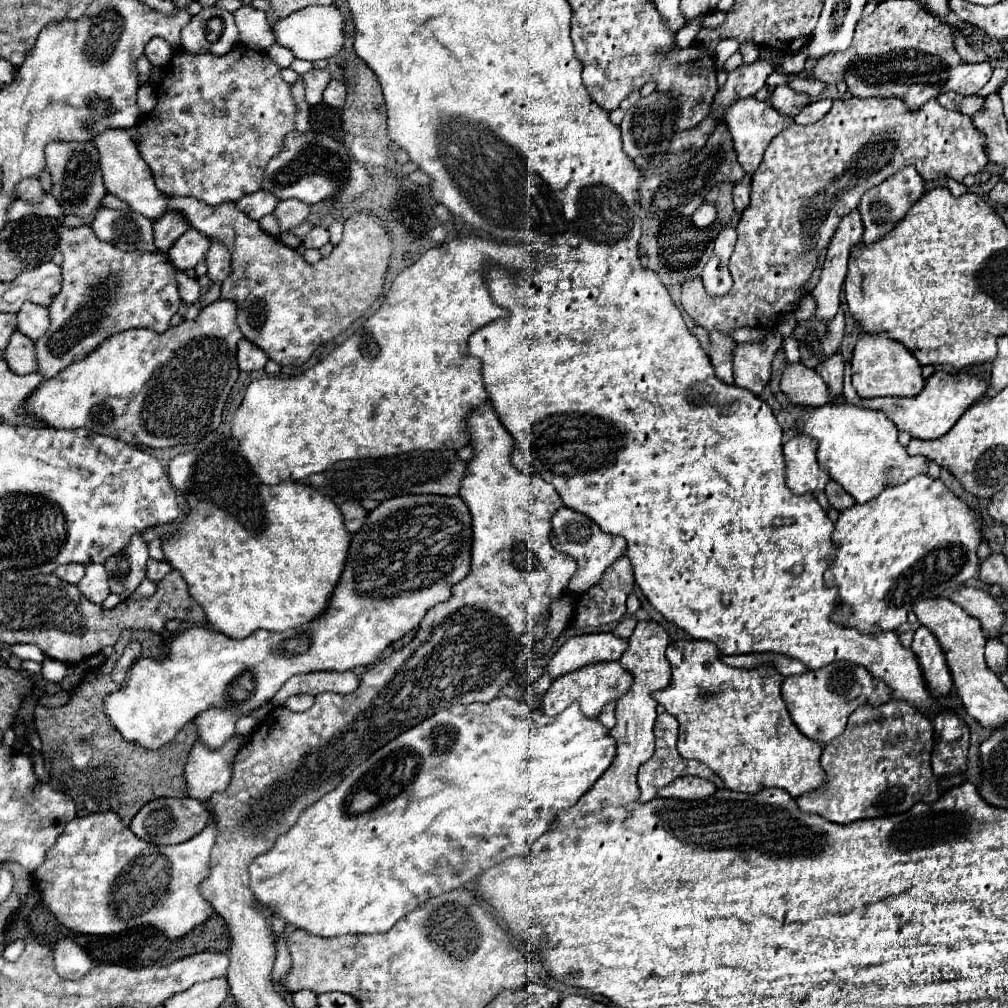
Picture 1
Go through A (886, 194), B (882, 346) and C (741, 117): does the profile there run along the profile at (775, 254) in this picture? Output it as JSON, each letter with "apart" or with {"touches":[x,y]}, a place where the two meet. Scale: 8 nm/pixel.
{"A":{"touches":[890,176]},"B":"apart","C":{"touches":[767,146]}}

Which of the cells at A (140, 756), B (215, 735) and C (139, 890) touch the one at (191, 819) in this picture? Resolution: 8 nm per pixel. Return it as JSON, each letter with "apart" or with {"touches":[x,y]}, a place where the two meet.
{"A":{"touches":[153,800]},"B":"apart","C":{"touches":[165,844]}}

